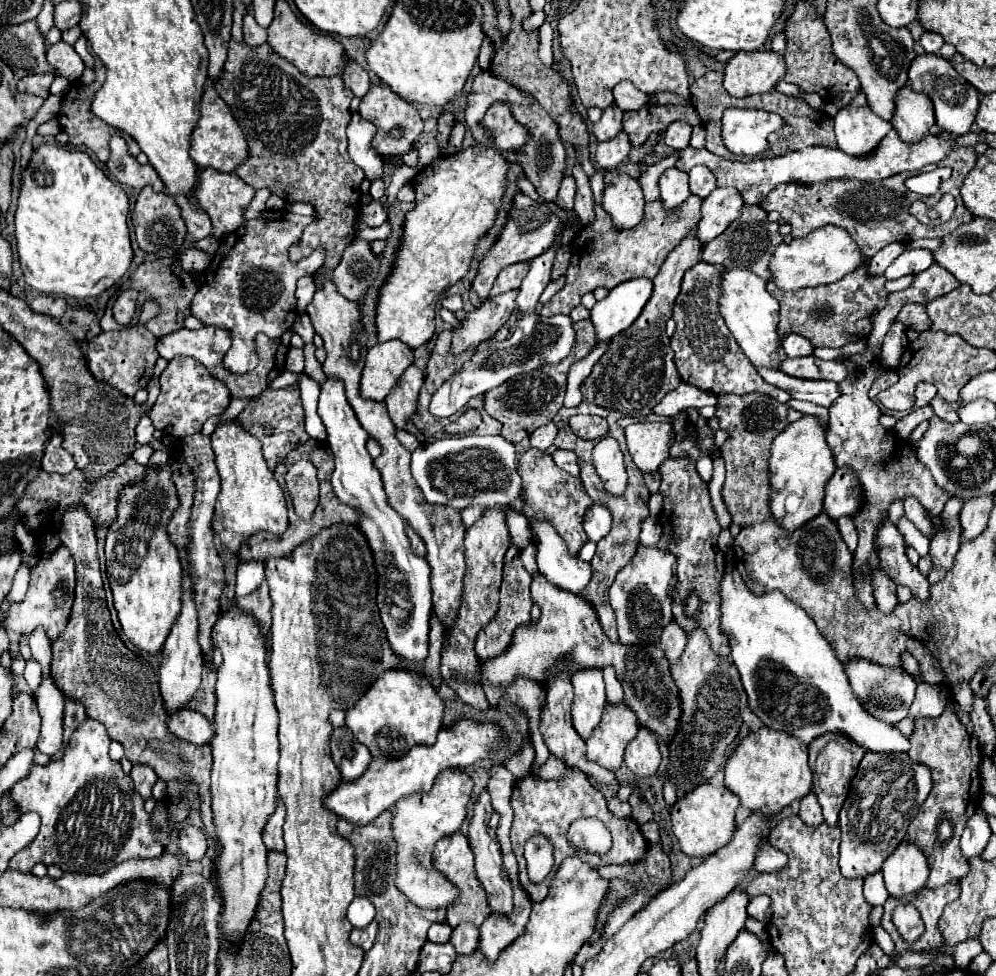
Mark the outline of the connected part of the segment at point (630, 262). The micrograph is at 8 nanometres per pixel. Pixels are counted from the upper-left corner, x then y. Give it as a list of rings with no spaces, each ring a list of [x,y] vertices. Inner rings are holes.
[[[689,196],[685,204],[677,210],[665,210],[659,200],[645,204],[643,220],[631,230],[613,230],[609,214],[595,202],[595,220],[589,226],[581,226],[577,238],[573,240],[571,248],[571,262],[565,272],[565,286],[547,302],[543,304],[539,316],[555,316],[555,314],[569,314],[579,302],[585,292],[593,292],[595,288],[603,286],[607,290],[615,288],[623,280],[631,278],[649,278],[653,280],[659,272],[667,254],[679,244],[679,240],[701,220],[701,198]]]

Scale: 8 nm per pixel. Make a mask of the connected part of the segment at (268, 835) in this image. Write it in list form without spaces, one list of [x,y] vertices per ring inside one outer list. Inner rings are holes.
[[[279,802],[275,814],[269,818],[263,832],[265,846],[273,852],[283,852],[283,816],[285,816],[285,806]]]

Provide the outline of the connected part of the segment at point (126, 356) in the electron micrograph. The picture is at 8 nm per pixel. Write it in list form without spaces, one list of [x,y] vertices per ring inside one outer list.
[[[127,326],[115,332],[101,332],[89,340],[89,372],[95,380],[103,380],[117,388],[125,396],[135,396],[137,390],[147,386],[147,380],[153,376],[157,354],[157,338],[145,330],[145,326]]]

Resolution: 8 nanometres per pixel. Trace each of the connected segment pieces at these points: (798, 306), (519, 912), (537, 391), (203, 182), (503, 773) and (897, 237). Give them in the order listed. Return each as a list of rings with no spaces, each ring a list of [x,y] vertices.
[[[867,264],[855,268],[849,276],[841,278],[835,284],[825,284],[817,288],[801,288],[797,292],[781,294],[773,282],[767,282],[767,290],[779,300],[779,324],[777,334],[783,338],[787,334],[801,334],[807,340],[813,340],[813,346],[841,348],[849,342],[867,340],[869,328],[873,328],[873,312],[881,308],[883,302],[883,284],[885,276],[867,276]]]
[[[511,878],[513,888],[513,912],[509,916],[491,912],[491,916],[479,926],[481,942],[479,950],[485,960],[497,960],[497,956],[523,934],[527,918],[531,914],[531,900],[527,902],[527,892],[521,888],[517,878]]]
[[[581,320],[581,322],[575,322],[573,328],[577,328],[577,344],[573,346],[573,352],[569,352],[569,356],[565,360],[561,360],[561,364],[553,364],[553,366],[547,364],[545,368],[539,368],[537,372],[529,372],[525,376],[515,376],[507,384],[501,384],[501,386],[485,392],[485,398],[483,398],[485,412],[503,424],[501,436],[511,440],[513,444],[521,442],[523,436],[531,434],[535,428],[551,422],[551,418],[559,412],[563,396],[565,396],[569,366],[593,350],[593,346],[595,346],[593,324],[589,320]]]
[[[205,168],[199,170],[199,182],[193,186],[193,200],[197,204],[197,208],[205,210],[207,216],[211,218],[213,224],[213,232],[217,238],[237,230],[243,222],[243,210],[245,206],[253,200],[255,190],[249,188],[247,184],[243,184],[241,178],[237,178],[235,174],[225,174],[225,172],[217,172],[213,168]]]
[[[501,764],[491,766],[487,770],[487,774],[489,774],[487,790],[491,794],[493,808],[501,814],[501,820],[499,820],[499,826],[497,826],[497,840],[499,840],[501,852],[503,852],[503,864],[505,864],[505,870],[509,874],[517,874],[517,858],[515,858],[515,854],[511,850],[511,842],[509,842],[509,830],[511,830],[511,822],[513,822],[513,810],[511,810],[509,798],[511,798],[515,778]]]
[[[959,148],[951,152],[945,160],[943,166],[949,166],[953,170],[951,178],[943,184],[943,192],[949,192],[957,200],[957,210],[951,220],[947,220],[943,226],[923,226],[909,214],[911,202],[917,200],[917,194],[909,192],[905,188],[905,178],[909,176],[907,172],[889,176],[885,180],[877,182],[857,182],[857,180],[825,180],[825,184],[779,184],[769,192],[769,196],[761,202],[761,208],[765,212],[777,210],[781,218],[791,226],[793,238],[807,236],[819,226],[839,226],[849,232],[853,242],[857,242],[861,254],[865,258],[873,258],[881,248],[885,248],[891,242],[909,242],[915,238],[939,238],[945,236],[947,232],[953,232],[957,226],[973,220],[973,216],[965,210],[959,188],[969,174],[969,170],[975,166],[977,156],[975,150],[969,148]]]

